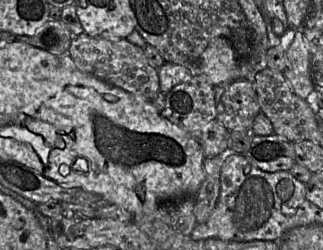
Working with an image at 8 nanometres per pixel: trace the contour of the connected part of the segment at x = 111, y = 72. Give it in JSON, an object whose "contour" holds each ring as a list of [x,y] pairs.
{"contour":[[[84,32],[73,37],[68,54],[80,71],[145,100],[151,101],[159,92],[158,69],[150,65],[144,54],[144,49],[128,42],[126,39],[92,38]]]}

